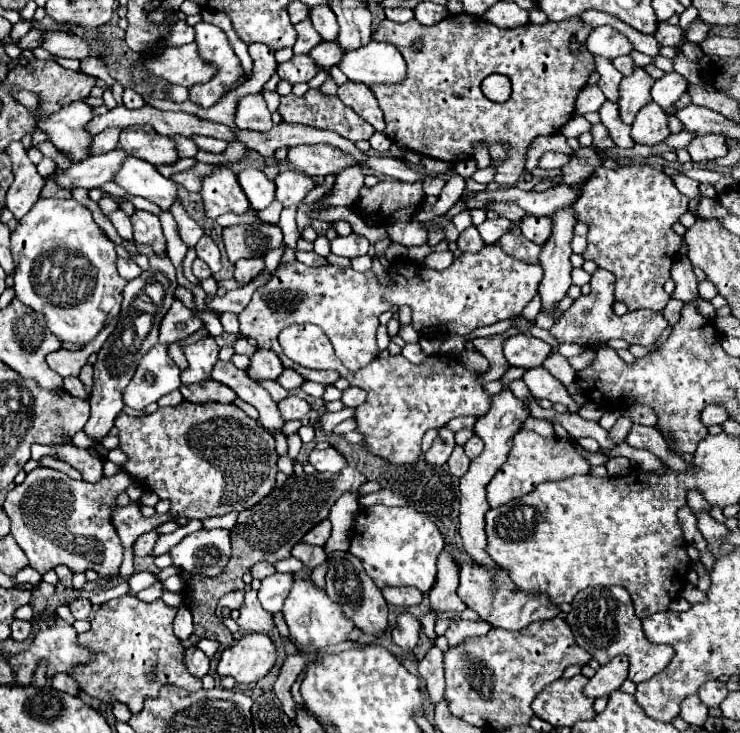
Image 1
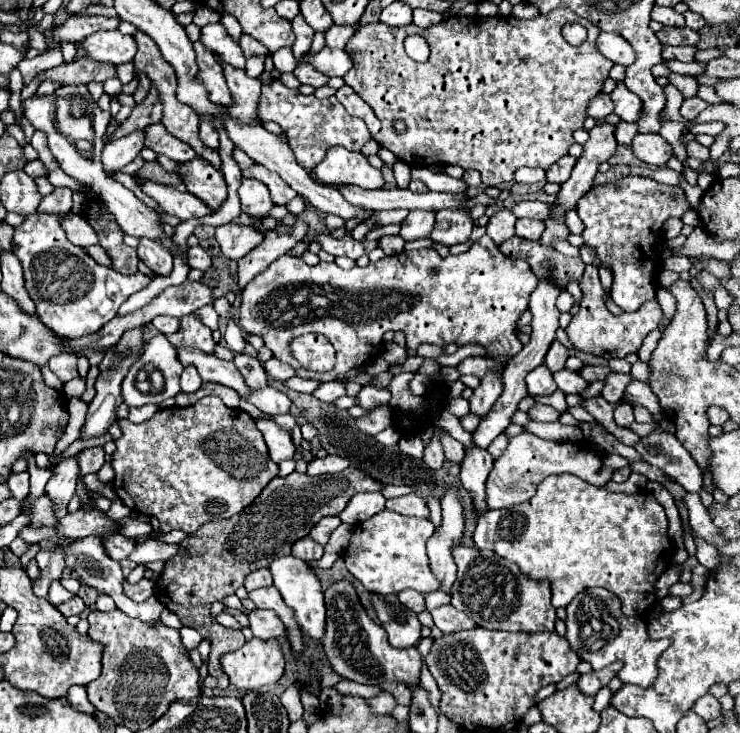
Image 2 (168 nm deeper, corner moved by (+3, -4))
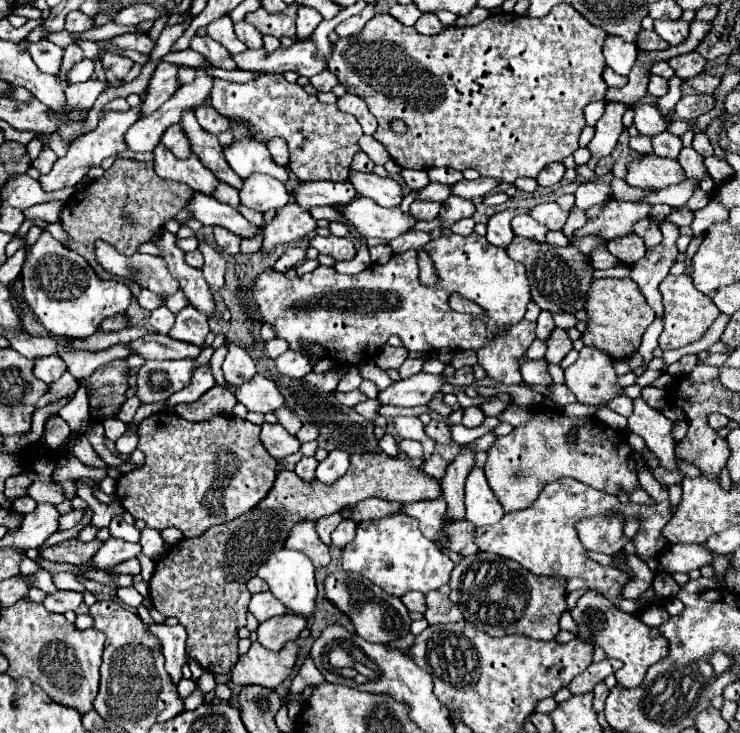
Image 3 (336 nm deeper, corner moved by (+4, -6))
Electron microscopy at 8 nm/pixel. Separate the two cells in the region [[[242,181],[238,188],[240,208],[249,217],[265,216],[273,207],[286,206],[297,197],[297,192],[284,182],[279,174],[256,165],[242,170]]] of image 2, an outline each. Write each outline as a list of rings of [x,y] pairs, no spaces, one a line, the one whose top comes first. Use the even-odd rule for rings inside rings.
[[[256,165],[241,171],[244,178],[255,178],[266,184],[269,188],[272,201],[277,206],[286,206],[290,200],[297,197],[297,192],[284,182],[279,174],[267,170],[263,166]]]
[[[242,177],[238,195],[241,211],[249,217],[260,219],[274,207],[269,188],[255,178]]]

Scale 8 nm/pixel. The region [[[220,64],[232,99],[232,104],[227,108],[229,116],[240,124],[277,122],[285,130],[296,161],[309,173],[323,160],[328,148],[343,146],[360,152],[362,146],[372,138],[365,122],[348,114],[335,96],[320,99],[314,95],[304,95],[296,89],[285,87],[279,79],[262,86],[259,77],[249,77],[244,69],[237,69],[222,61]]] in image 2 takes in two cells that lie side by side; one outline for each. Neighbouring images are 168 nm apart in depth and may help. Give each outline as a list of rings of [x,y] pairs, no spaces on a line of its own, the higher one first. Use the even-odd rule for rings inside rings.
[[[222,61],[220,64],[232,99],[232,104],[227,108],[229,116],[240,124],[260,123],[257,115],[262,88],[260,78],[249,77],[244,69],[237,69]]]
[[[279,79],[262,86],[257,115],[259,121],[277,122],[285,130],[296,161],[309,173],[323,160],[328,148],[343,146],[360,152],[362,146],[372,138],[365,122],[348,114],[335,96],[320,99],[314,95],[304,95],[296,89],[285,87]]]

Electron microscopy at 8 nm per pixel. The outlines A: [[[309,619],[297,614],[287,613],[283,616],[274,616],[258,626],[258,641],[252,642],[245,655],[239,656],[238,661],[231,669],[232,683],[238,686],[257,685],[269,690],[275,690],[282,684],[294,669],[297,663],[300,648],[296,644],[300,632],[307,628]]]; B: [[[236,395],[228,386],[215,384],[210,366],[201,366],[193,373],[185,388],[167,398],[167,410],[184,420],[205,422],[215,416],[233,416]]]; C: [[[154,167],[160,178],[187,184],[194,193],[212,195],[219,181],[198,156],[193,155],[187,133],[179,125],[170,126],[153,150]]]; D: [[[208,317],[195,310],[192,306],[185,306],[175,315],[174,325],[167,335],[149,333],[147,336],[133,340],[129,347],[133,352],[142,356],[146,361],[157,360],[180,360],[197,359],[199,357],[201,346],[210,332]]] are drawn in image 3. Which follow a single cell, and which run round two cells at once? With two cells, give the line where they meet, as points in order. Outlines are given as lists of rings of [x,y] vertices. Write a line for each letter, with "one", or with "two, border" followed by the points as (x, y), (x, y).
A: two, border (294, 641), (288, 641), (278, 651), (267, 649), (259, 641), (257, 642)
B: two, border (215, 385), (212, 385), (197, 399), (191, 402), (178, 403), (172, 410)
C: two, border (161, 143), (181, 159), (193, 155)
D: two, border (167, 335), (173, 339), (188, 341), (200, 347)

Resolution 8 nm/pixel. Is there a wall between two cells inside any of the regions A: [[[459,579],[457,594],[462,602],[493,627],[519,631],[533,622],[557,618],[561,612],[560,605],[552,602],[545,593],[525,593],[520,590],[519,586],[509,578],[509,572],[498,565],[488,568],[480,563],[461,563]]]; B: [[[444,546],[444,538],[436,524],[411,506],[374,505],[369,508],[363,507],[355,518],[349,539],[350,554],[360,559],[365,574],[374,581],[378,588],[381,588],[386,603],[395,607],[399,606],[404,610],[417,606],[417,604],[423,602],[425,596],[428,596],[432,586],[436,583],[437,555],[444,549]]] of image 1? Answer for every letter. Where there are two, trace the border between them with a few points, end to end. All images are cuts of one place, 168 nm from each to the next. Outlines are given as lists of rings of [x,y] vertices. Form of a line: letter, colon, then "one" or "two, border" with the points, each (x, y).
A: one
B: two, border (381, 589), (387, 585), (413, 586), (425, 595)

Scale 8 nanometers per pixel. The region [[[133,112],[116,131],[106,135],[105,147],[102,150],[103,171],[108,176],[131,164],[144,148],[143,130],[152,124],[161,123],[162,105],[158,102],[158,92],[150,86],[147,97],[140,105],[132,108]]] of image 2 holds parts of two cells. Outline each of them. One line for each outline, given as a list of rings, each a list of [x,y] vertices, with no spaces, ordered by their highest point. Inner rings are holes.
[[[153,85],[150,86],[147,97],[140,105],[132,108],[133,112],[122,123],[118,123],[116,131],[106,135],[104,141],[106,143],[114,142],[118,138],[123,138],[138,130],[143,131],[147,126],[161,123],[162,105],[158,102],[158,92]]]
[[[141,130],[106,143],[102,150],[103,171],[108,176],[117,174],[137,158],[142,148],[144,148],[144,133]]]

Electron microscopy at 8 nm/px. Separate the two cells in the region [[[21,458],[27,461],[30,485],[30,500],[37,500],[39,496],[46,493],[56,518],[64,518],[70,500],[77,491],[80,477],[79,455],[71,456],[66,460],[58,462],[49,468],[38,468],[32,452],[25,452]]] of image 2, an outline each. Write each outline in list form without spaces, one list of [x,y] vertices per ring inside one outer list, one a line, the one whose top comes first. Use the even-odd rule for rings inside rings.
[[[25,452],[21,458],[27,461],[29,477],[30,477],[30,485],[29,485],[29,495],[30,500],[37,500],[39,496],[45,493],[45,486],[47,486],[47,482],[49,482],[49,478],[53,475],[49,468],[38,468],[36,465],[36,461],[32,452]]]
[[[79,455],[71,456],[50,467],[53,472],[47,486],[46,497],[49,497],[56,518],[64,518],[70,500],[77,491],[80,477]]]

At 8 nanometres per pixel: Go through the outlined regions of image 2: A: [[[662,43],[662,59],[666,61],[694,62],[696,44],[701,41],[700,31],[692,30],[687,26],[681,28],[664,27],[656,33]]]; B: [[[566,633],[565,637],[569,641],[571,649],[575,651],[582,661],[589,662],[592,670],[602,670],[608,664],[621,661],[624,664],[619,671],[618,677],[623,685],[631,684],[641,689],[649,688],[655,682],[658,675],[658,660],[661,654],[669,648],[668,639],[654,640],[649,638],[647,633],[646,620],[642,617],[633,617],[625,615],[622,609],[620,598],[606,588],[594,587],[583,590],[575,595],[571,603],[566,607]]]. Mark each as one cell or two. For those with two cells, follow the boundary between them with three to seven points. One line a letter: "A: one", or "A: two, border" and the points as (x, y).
A: two, border (663, 45), (665, 43), (674, 45), (686, 44), (695, 47)
B: one

